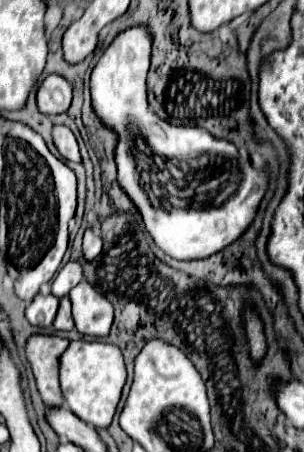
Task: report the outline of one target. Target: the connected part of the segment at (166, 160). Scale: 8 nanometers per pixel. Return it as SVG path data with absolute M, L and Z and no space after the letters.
M134 27L120 33L112 45L104 51L90 79L92 109L100 115L100 121L116 133L114 163L116 181L126 197L136 207L146 231L154 243L172 259L190 261L204 259L232 241L236 241L256 215L258 203L266 193L266 173L250 171L250 161L238 153L238 149L224 139L212 137L204 129L180 127L160 119L148 105L146 73L150 65L150 35L144 27Z

